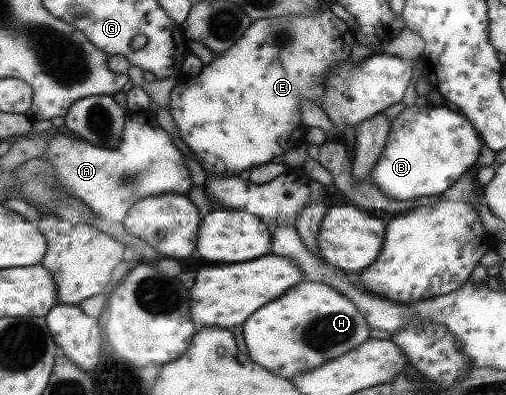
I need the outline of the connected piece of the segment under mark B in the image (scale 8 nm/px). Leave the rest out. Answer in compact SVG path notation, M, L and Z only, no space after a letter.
M447 105L407 106L391 123L386 149L371 170L373 183L397 201L442 194L479 159L481 141L473 127Z

